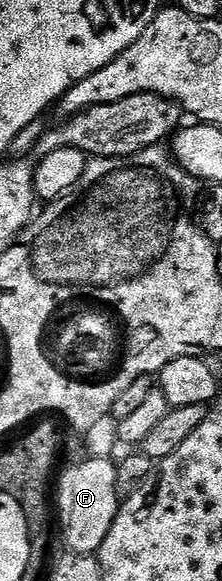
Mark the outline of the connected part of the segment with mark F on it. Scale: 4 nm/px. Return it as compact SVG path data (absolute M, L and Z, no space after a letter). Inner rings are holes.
M88 457L83 460L70 466L61 477L59 474L58 484L54 489L54 509L60 512L60 529L68 544L65 546L73 553L96 555L120 510L122 498L116 491L115 460L107 457Z

